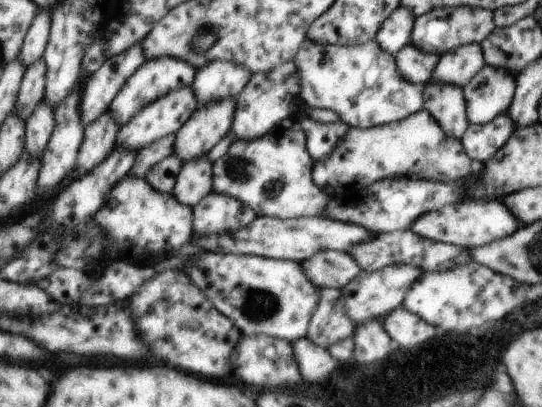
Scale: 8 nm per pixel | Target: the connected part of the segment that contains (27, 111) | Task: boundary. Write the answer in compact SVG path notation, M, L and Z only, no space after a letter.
M39 59L27 68L16 105L19 115L25 121L35 113L35 109L43 101L46 96L45 89L47 89L47 63L45 59Z

